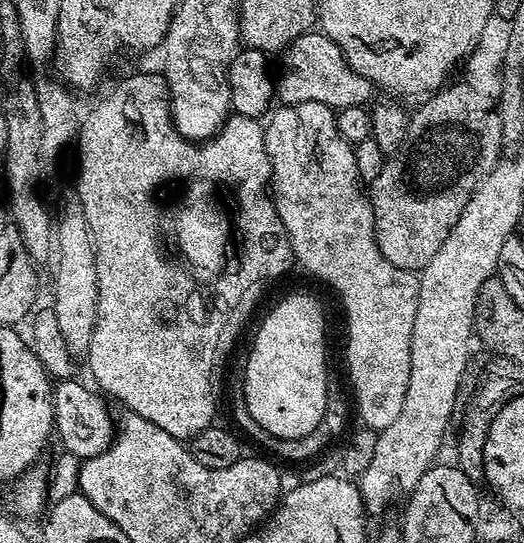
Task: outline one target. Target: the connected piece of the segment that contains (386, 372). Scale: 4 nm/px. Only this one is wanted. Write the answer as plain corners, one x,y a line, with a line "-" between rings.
307,101
301,105
293,105
292,107
286,105
279,105
270,112
269,118
265,123
265,130
263,132
263,144
267,150
269,157
269,165
271,166
271,198
275,200
275,208
277,209
277,217
281,217
281,225
285,225
285,233
289,237
289,245
291,246
291,254
294,262
299,263
311,275
316,275
323,283
328,283
333,290
339,294
339,299
343,302
343,315
347,318
347,375
351,378
351,387
355,390
355,403
353,399
353,407
359,410
360,424
364,428
371,428
374,432
378,433
384,431
389,425
393,425
393,421
397,421
397,413
401,413
401,405
405,399
405,389
409,383
409,369
411,368
411,338
413,337
413,317
417,317
417,297
419,296
419,276
414,271
402,271
397,269
397,265
393,265
389,261
385,261
385,257
381,253
381,249
377,249
377,241
375,240
375,222
373,221
373,209
371,208
371,201
368,192
365,190
364,184
361,182
359,174
357,173
357,163
355,161
355,149
352,144
348,143
345,136
337,129
337,121
335,120
336,112
329,105
321,105
320,103

